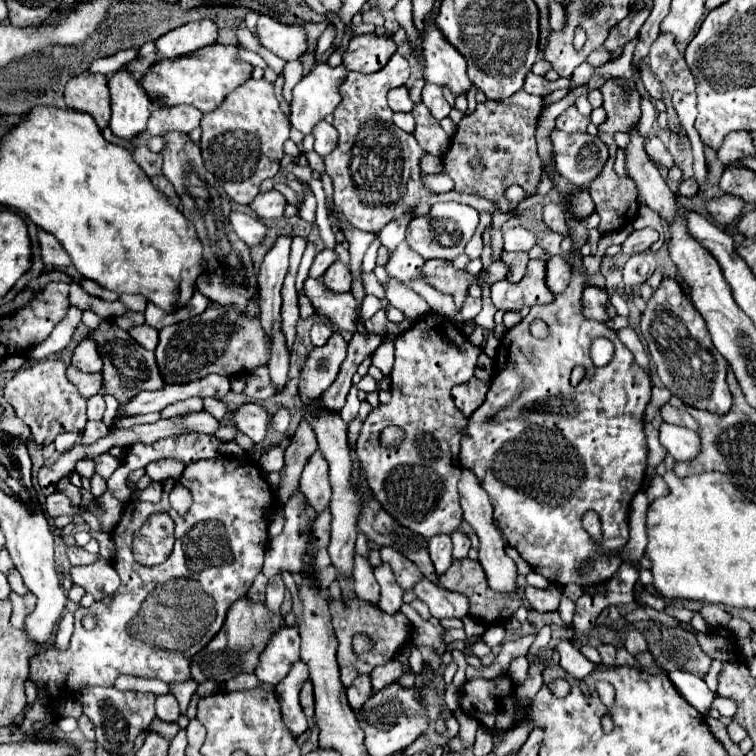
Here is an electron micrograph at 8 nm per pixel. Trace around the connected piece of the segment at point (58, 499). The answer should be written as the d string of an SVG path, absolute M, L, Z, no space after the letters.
M54 492L46 498L46 512L48 516L56 518L60 514L76 514L76 508L70 506L70 500L62 492Z

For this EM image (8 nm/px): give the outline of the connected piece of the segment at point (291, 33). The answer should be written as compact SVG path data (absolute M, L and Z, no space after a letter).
M260 14L258 34L262 46L266 46L276 56L288 60L300 60L308 50L308 36L304 26L288 26Z

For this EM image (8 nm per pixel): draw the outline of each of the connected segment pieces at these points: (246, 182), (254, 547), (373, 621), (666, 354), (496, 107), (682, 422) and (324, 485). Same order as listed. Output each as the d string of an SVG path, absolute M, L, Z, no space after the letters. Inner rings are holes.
M250 78L246 84L230 92L218 110L204 114L200 128L202 128L200 146L202 146L202 158L206 162L206 168L214 174L214 178L222 184L222 188L234 202L238 204L252 202L254 196L260 192L260 184L266 178L276 176L282 160L282 142L286 142L290 134L290 122L280 110L280 104L274 96L274 86L264 78L262 80Z
M218 456L214 460L198 460L194 464L188 464L180 480L164 480L164 494L158 504L130 500L122 514L122 520L112 532L112 540L116 546L112 566L122 580L120 588L112 596L110 604L94 602L90 608L76 610L74 614L76 630L74 630L70 648L66 652L60 652L56 646L48 646L44 654L30 660L30 680L36 682L38 686L38 698L34 706L28 710L22 722L22 728L26 732L32 732L32 724L36 720L44 720L46 724L54 722L54 710L52 710L54 706L50 702L50 694L54 690L56 690L58 702L62 702L62 698L70 696L74 690L78 690L84 684L114 686L114 680L120 674L158 678L166 684L190 680L192 656L198 654L218 634L230 604L246 596L254 578L262 570L264 552L268 544L268 518L276 510L272 498L274 498L274 492L270 484L260 476L258 466L248 456ZM176 484L182 484L192 494L192 506L188 508L184 516L176 514L176 510L172 510L168 502L168 494ZM158 510L166 510L174 518L176 544L170 558L164 564L148 568L134 562L130 544L132 544L134 532L148 520L152 512L158 512ZM86 614L96 616L96 626L92 632L82 626L82 618Z
M358 598L354 600L330 600L330 612L332 612L332 624L334 624L334 634L338 638L338 652L336 652L336 658L338 658L338 666L340 666L340 682L348 688L352 684L352 680L360 674L370 674L376 666L380 664L386 664L388 660L392 660L396 656L396 652L400 648L404 648L404 642L410 640L412 636L412 626L410 626L410 620L402 614L402 612L396 612L396 614L386 614L382 612L380 608L372 606L372 604L366 604ZM356 634L364 634L372 640L372 648L364 654L356 654L352 650L352 636Z
M666 276L660 282L658 290L654 290L652 298L646 304L646 310L642 312L640 328L656 362L656 372L674 396L698 410L708 410L714 414L726 414L730 410L732 394L726 384L728 364L714 348L706 322L692 306L676 278Z
M518 90L506 100L486 100L462 118L448 152L442 156L444 172L454 180L454 190L464 194L496 200L502 212L508 210L504 190L518 184L526 192L534 192L540 180L540 158L536 152L536 122L542 112L542 96Z
M664 404L660 414L662 414L664 422L668 422L668 424L676 424L676 426L684 426L684 428L690 428L690 430L698 430L698 422L688 412L672 408L670 404Z
M316 450L310 456L310 460L302 472L302 478L300 478L300 488L302 488L304 496L308 498L310 506L316 508L316 512L322 512L328 506L332 488L328 482L328 464L320 450Z

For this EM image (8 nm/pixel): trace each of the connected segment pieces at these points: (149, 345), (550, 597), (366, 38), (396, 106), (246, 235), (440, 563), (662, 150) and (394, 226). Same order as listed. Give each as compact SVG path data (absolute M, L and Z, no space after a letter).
M142 324L142 326L134 326L130 328L130 336L140 344L144 346L146 350L156 350L156 328L150 328L148 324Z
M550 584L544 590L526 586L524 594L526 594L526 600L530 602L530 606L538 612L554 612L558 608L558 602L560 602L560 596L562 596L560 590L554 584Z
M374 32L354 36L344 54L344 66L360 74L374 74L384 68L394 52L396 44L388 36L378 36Z
M400 86L396 90L390 90L388 92L388 106L394 112L410 112L412 110L412 102L410 102L410 96L408 96L408 88Z
M232 212L230 222L232 222L232 228L238 234L238 238L242 242L246 242L248 246L260 244L266 236L266 224L254 216L248 216L242 212Z
M438 534L428 540L428 552L434 562L436 574L444 574L452 564L452 540L448 534Z
M648 136L646 142L644 142L644 148L646 148L646 152L648 152L648 156L650 156L652 162L658 162L660 166L666 166L666 168L674 166L674 160L672 160L670 152L666 150L666 146L662 144L660 138Z
M410 214L410 216L402 216L402 218L398 218L398 220L390 222L390 224L386 224L386 228L380 230L380 240L382 240L382 244L384 244L390 252L394 252L396 244L404 240L404 232L406 232L410 220L412 220L412 214Z

